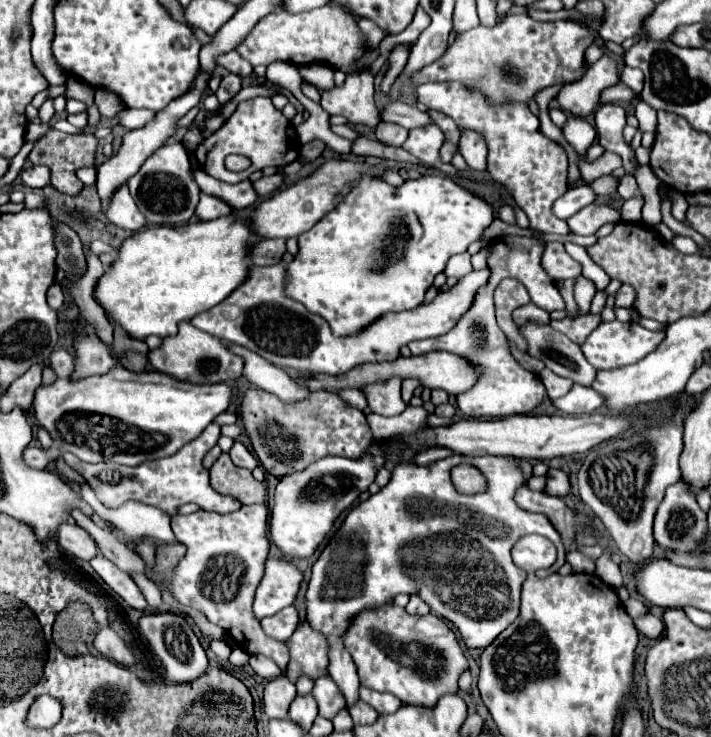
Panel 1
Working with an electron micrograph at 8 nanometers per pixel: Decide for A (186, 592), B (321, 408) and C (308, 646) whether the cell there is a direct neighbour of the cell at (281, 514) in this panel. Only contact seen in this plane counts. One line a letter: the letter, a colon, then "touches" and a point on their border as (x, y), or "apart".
A: touches (267, 524)
B: touches (325, 457)
C: apart

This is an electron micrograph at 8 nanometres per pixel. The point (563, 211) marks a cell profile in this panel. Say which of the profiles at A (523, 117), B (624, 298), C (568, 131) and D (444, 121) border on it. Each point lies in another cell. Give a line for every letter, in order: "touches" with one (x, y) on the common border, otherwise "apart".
A: touches (552, 206)
B: apart
C: apart
D: apart

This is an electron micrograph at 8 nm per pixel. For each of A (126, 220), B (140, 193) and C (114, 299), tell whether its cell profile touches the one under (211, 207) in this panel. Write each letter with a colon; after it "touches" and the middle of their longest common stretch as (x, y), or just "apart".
A: apart
B: touches (197, 203)
C: touches (216, 218)

